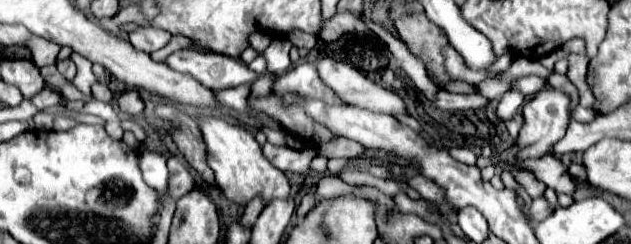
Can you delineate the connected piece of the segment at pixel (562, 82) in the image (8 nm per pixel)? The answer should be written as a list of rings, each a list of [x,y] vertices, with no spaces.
[[[553,71],[548,77],[548,83],[552,87],[563,89],[565,93],[569,93],[569,97],[571,97],[571,109],[577,105],[577,91],[575,91],[575,87],[569,83],[566,75],[560,75],[559,73]]]

